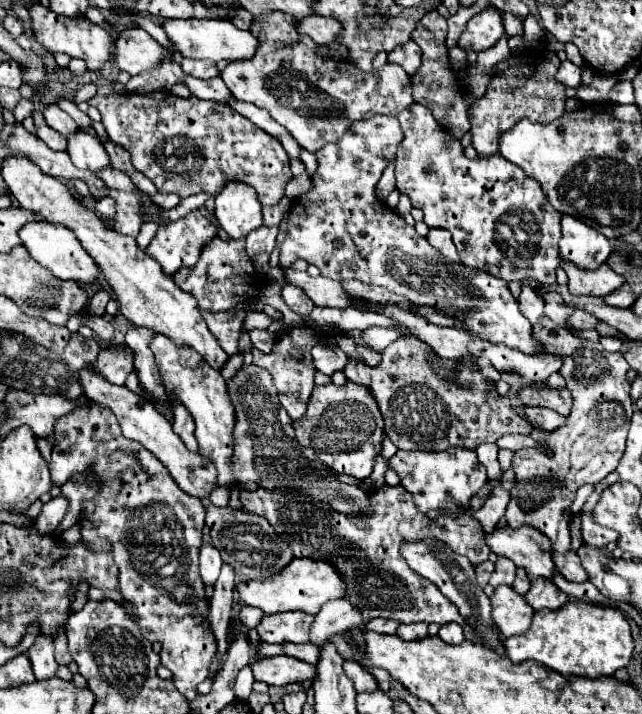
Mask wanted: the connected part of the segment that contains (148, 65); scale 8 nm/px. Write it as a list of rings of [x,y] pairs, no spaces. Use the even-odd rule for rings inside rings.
[[[126,27],[118,31],[114,37],[112,63],[120,71],[138,75],[158,65],[164,57],[172,57],[172,55],[140,27]]]

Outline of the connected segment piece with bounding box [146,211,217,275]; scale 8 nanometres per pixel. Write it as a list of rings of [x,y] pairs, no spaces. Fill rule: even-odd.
[[[194,211],[186,220],[158,227],[146,253],[160,263],[166,275],[174,275],[178,269],[194,265],[204,243],[210,243],[216,236],[216,228],[200,212]]]

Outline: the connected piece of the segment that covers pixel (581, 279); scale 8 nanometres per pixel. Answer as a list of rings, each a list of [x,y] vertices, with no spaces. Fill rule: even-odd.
[[[562,261],[560,265],[568,275],[568,287],[572,295],[604,297],[626,283],[626,279],[614,273],[608,265],[600,265],[600,269],[596,269],[594,273],[582,273],[582,269],[574,269],[572,265],[566,265],[566,261]]]

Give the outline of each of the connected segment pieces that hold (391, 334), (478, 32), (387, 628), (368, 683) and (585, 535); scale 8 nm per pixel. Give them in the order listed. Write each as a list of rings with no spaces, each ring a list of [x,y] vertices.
[[[370,327],[370,329],[364,329],[362,335],[364,335],[362,341],[364,341],[368,347],[372,347],[372,349],[376,349],[376,351],[380,351],[380,353],[382,353],[392,341],[396,341],[396,339],[402,337],[398,331],[388,329],[388,327]]]
[[[486,9],[474,15],[468,23],[464,33],[458,39],[458,47],[464,51],[486,51],[496,45],[496,41],[504,35],[502,17],[494,9]]]
[[[372,619],[364,625],[366,631],[376,631],[376,633],[382,633],[382,635],[394,635],[396,629],[398,629],[398,623],[396,621],[378,621],[378,619]]]
[[[344,661],[344,673],[346,673],[346,677],[350,677],[350,681],[354,683],[354,689],[358,693],[378,691],[376,679],[368,671],[364,671],[356,661]]]
[[[596,485],[596,491],[588,497],[588,501],[584,503],[580,517],[582,517],[582,539],[586,545],[592,547],[606,547],[608,543],[616,543],[618,541],[618,533],[614,529],[606,529],[600,525],[594,525],[594,521],[590,521],[590,509],[596,505],[598,497],[600,497],[600,485]]]

